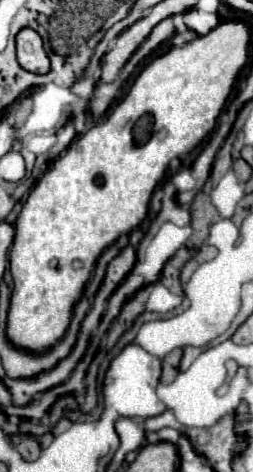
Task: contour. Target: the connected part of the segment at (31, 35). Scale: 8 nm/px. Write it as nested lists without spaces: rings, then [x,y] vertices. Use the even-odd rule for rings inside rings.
[[[24,27],[18,35],[16,35],[16,53],[18,53],[18,63],[32,73],[48,73],[50,69],[50,59],[44,51],[44,43],[42,37],[30,29]]]

